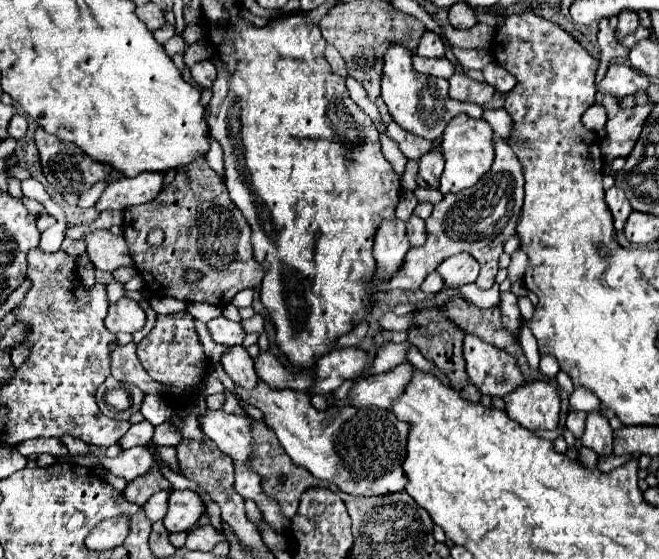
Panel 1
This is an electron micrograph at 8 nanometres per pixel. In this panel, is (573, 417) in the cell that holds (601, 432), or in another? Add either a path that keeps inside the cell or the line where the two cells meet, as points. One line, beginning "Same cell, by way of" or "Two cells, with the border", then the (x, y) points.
Two cells, with the border (578, 440), (584, 435), (587, 413)

